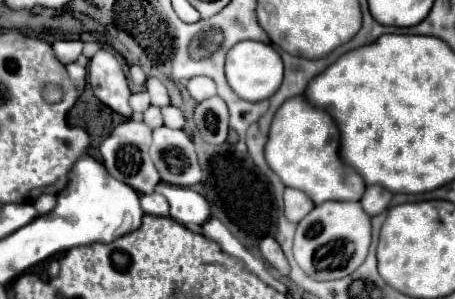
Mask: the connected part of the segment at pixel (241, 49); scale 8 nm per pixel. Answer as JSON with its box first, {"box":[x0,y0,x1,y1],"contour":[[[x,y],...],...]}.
{"box":[226,40,282,102],"contour":[[[244,40],[240,44],[234,44],[230,50],[228,50],[228,56],[226,56],[226,80],[228,80],[228,86],[242,98],[242,100],[248,100],[248,102],[258,102],[258,100],[266,100],[270,98],[278,86],[282,84],[282,60],[280,60],[280,54],[270,46],[270,44],[264,44],[264,42],[254,42],[254,40]]]}

